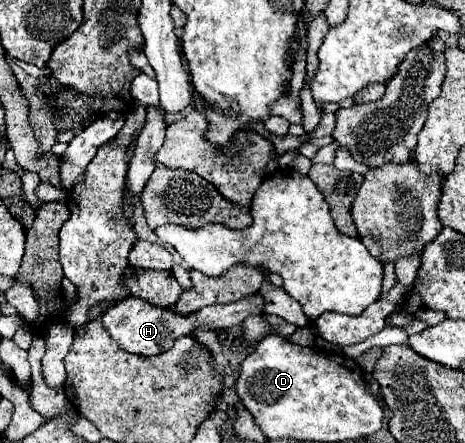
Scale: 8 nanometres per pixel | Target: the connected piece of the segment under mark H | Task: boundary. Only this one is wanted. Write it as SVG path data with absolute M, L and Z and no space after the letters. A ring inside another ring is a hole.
M128 296L128 300L122 300L120 304L114 304L106 310L106 314L102 316L102 324L124 350L138 356L158 356L162 352L168 352L176 338L188 336L196 320L188 320L188 316L176 316L166 308L158 308L142 298Z

